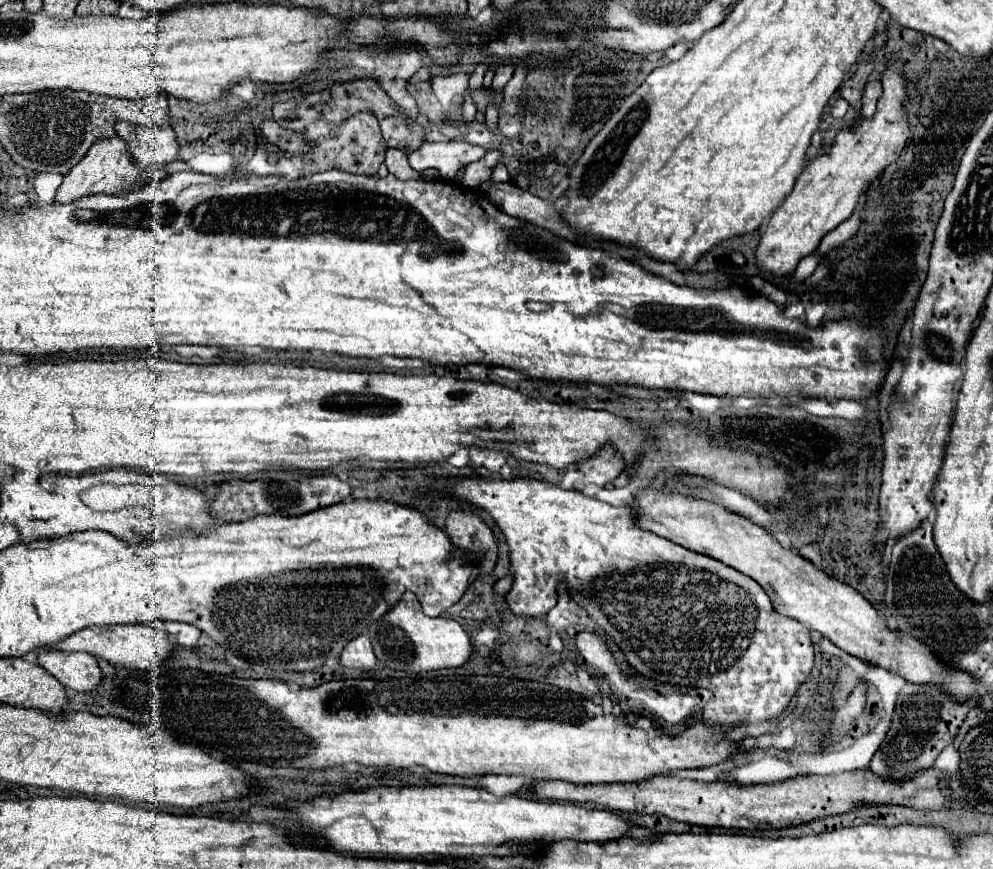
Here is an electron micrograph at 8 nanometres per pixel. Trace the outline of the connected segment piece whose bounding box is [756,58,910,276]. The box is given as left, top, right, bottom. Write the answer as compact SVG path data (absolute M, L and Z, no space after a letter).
M890 60L882 76L882 86L884 92L882 100L878 100L876 114L872 118L860 116L848 126L842 126L842 130L834 138L830 152L816 156L806 164L790 196L770 216L756 250L756 260L764 272L774 276L786 276L794 272L800 258L812 254L824 234L850 218L858 204L860 192L864 192L886 166L898 160L910 136L910 126L904 110L908 96L902 76L902 60Z

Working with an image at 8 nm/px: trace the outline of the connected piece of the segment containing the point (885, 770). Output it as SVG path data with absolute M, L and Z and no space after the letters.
M906 682L896 702L892 728L880 750L874 754L870 770L874 770L874 774L878 776L902 780L914 772L930 768L940 750L944 750L958 734L958 728L966 718L968 710L970 704L954 702L950 696L938 690L938 686L920 686Z

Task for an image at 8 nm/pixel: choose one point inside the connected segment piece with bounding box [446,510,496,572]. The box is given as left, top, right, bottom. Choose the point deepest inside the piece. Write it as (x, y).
(467, 530)

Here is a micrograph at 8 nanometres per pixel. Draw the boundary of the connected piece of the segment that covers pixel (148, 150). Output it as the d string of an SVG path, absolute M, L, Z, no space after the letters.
M116 122L116 134L128 144L128 152L142 168L160 166L176 160L178 142L172 128Z

